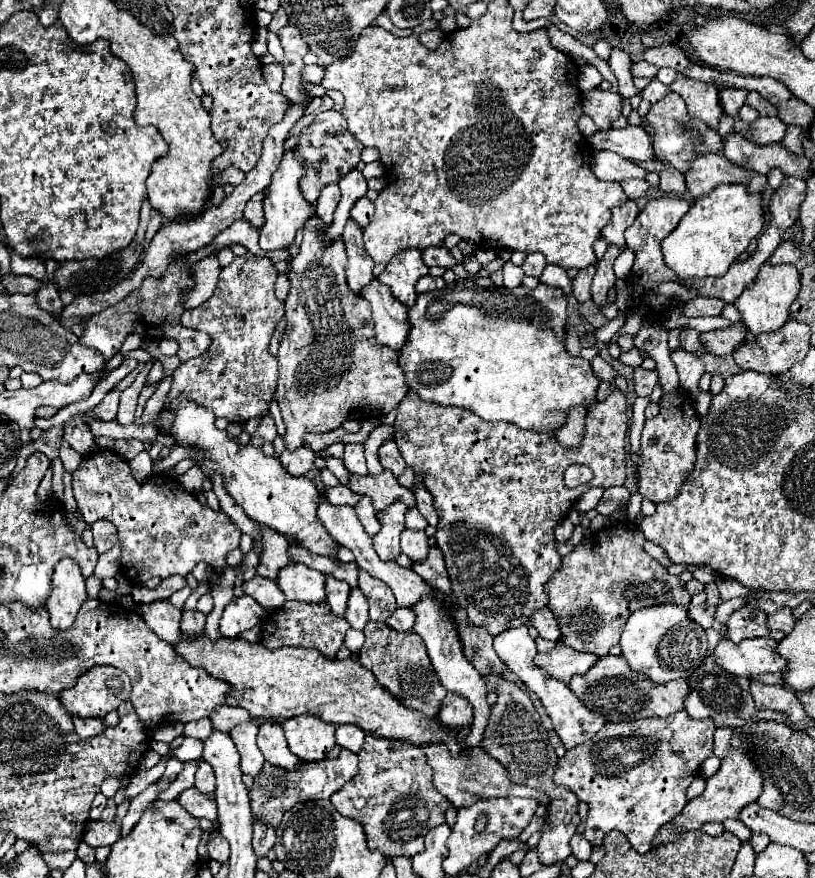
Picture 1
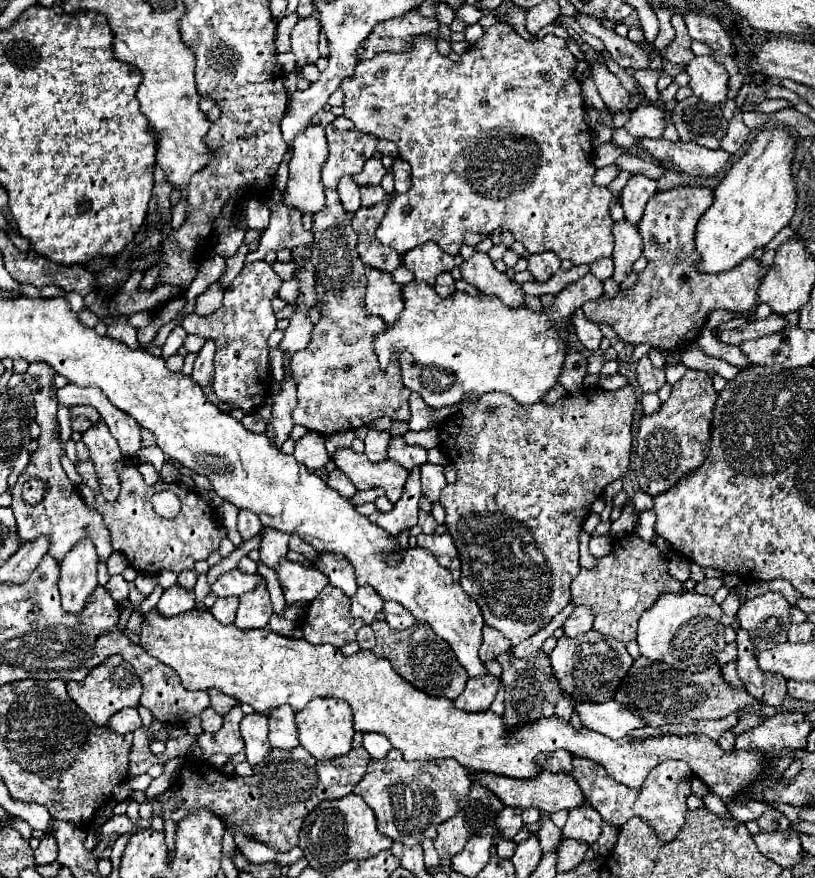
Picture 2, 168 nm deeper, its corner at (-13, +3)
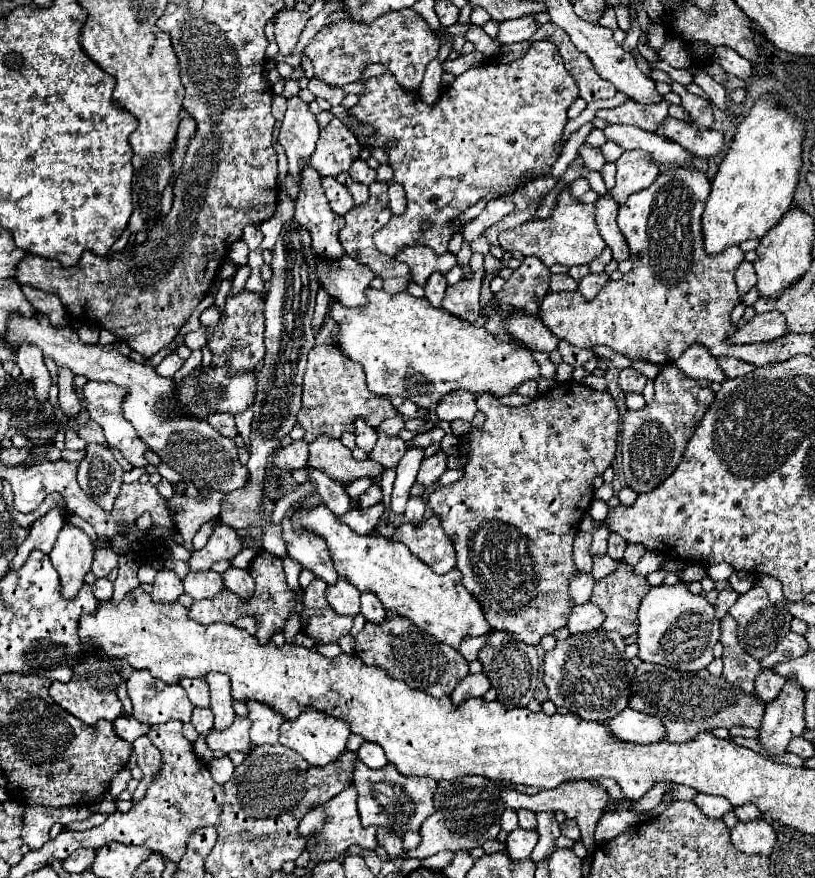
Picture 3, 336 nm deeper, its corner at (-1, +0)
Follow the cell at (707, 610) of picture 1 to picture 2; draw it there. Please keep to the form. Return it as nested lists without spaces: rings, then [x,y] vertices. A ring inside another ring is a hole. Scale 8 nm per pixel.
[[[731,590],[731,592],[729,592],[729,596],[725,598],[725,602],[721,604],[721,608],[723,608],[723,624],[725,624],[725,626],[731,626],[731,624],[733,624],[733,620],[735,620],[735,614],[737,614],[739,606],[741,606],[739,596]]]

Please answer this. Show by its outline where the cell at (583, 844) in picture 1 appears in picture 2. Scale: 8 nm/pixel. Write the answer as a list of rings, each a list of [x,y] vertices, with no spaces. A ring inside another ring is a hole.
[[[575,808],[568,813],[568,819],[562,828],[565,838],[583,840],[587,844],[597,842],[601,834],[601,816],[591,808]]]

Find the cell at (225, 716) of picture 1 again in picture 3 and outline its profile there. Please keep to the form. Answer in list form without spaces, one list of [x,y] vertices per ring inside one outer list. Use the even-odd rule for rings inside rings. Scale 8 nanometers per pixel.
[[[181,679],[179,683],[195,707],[209,707],[209,687],[203,679]]]

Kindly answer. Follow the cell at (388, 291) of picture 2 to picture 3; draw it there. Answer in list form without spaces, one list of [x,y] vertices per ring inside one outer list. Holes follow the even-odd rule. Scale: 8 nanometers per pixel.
[[[347,255],[339,259],[339,263],[319,263],[319,279],[327,287],[327,291],[345,307],[365,307],[369,283],[373,281],[375,273],[349,259]]]

